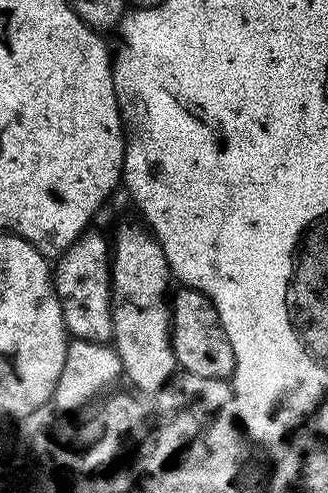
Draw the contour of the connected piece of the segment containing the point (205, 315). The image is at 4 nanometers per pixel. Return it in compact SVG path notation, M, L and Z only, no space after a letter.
M184 286L183 291L174 292L173 314L171 317L171 344L175 354L175 362L182 370L197 373L197 377L213 377L214 379L230 380L235 374L235 353L231 338L227 335L219 314L208 295L196 291L193 287Z

